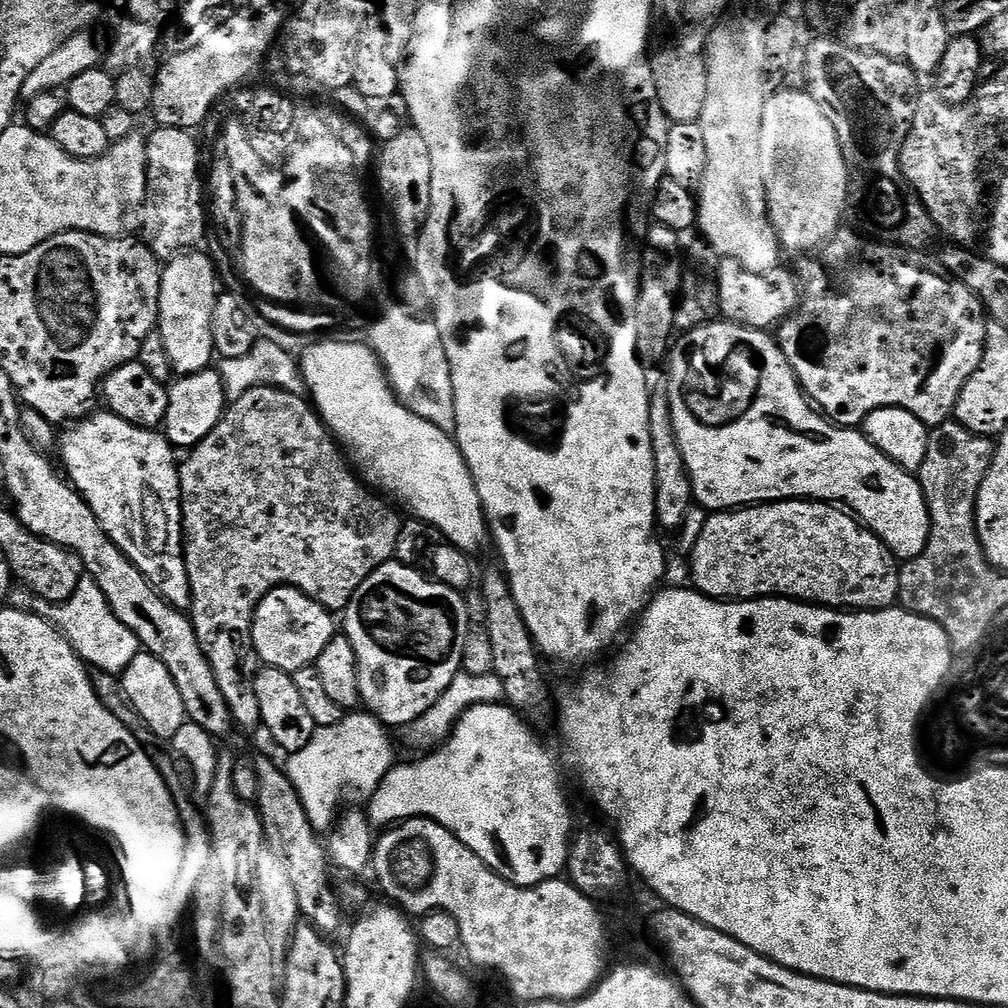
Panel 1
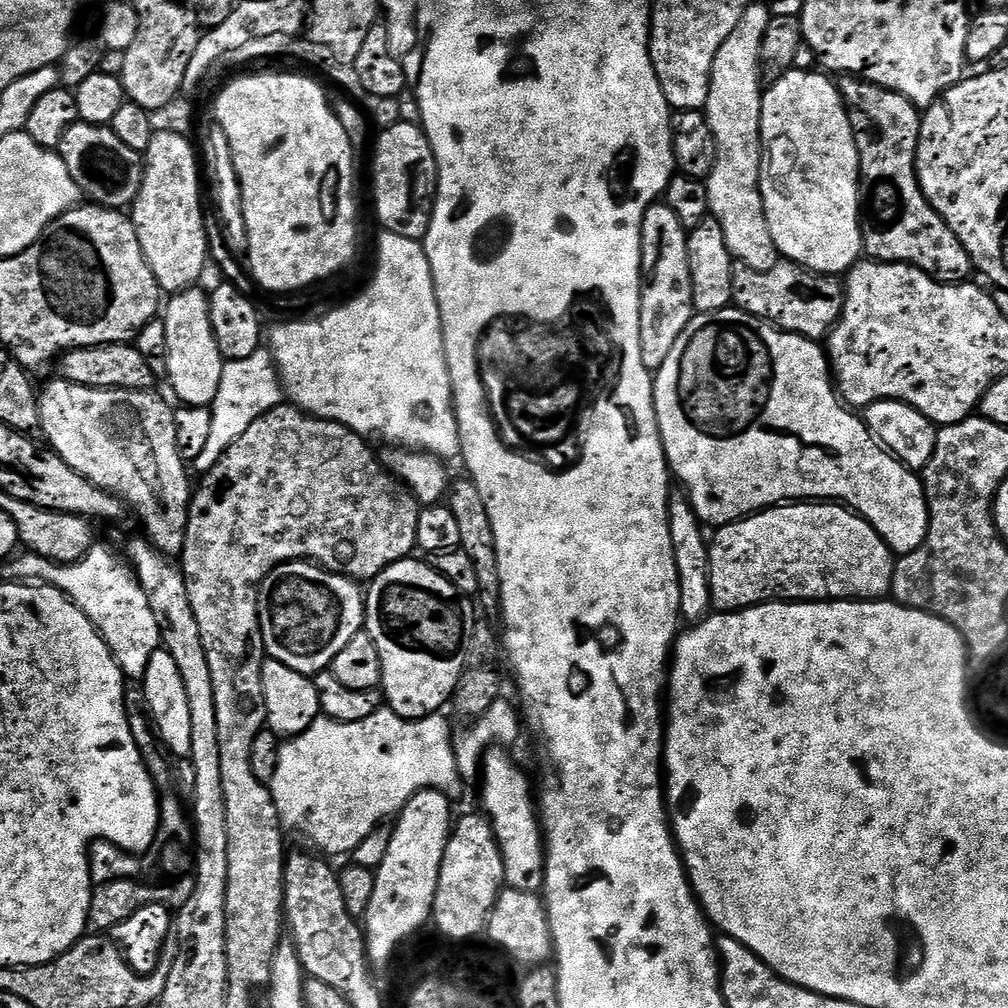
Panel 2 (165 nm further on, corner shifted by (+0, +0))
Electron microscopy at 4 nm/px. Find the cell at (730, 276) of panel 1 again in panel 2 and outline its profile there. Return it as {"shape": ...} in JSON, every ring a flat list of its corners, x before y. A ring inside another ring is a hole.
{"shape":[[781,262,774,270,750,270,750,266,733,263,734,294,732,304,754,318,764,320,781,332,795,332,807,340,823,341,844,309,844,280,840,276,823,276,809,272,800,264]]}

